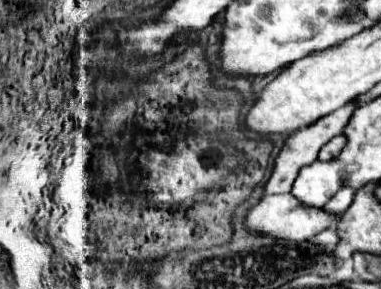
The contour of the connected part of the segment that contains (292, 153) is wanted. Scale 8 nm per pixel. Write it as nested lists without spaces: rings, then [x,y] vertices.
[[[345,104],[343,108],[335,110],[333,114],[327,114],[325,118],[319,118],[315,124],[311,124],[307,128],[301,128],[301,130],[293,132],[291,136],[287,136],[287,140],[283,142],[279,154],[275,156],[275,166],[273,166],[273,172],[271,172],[271,176],[269,176],[267,184],[265,184],[265,194],[285,194],[285,192],[291,192],[291,186],[293,186],[293,182],[297,178],[297,172],[303,166],[307,166],[307,164],[317,160],[319,148],[325,142],[329,142],[329,138],[339,136],[343,132],[343,128],[347,126],[347,120],[353,114],[353,110],[355,110],[353,104]]]

